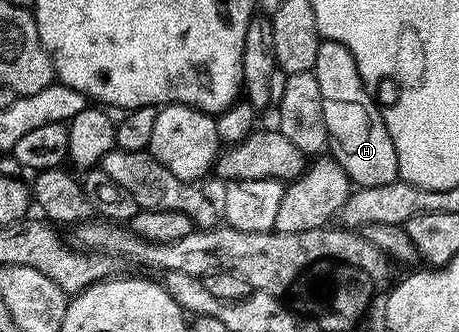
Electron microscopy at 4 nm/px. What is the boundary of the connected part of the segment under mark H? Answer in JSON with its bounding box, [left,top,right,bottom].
[313,39,399,188]

